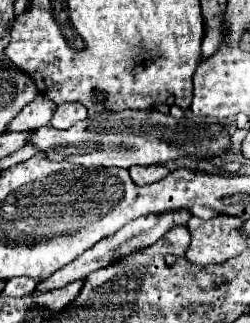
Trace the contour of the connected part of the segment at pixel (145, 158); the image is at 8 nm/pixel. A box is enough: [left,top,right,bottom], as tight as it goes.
[29,109,231,169]

